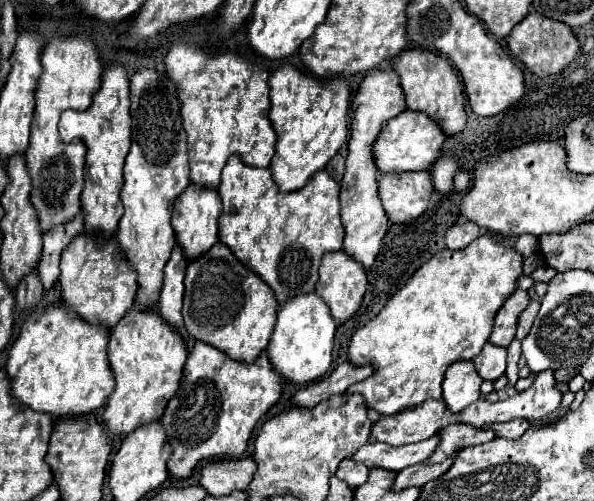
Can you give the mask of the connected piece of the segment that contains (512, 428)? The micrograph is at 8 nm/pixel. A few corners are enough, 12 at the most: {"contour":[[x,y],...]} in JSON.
{"contour":[[527,420],[489,424],[497,438],[517,440],[529,428]]}

